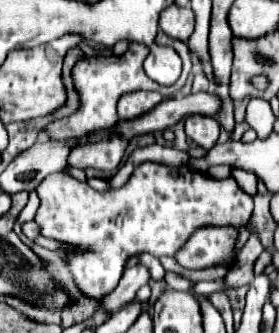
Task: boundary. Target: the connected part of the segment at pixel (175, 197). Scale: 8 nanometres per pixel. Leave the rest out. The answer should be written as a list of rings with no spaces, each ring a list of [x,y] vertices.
[[[144,162],[132,172],[122,188],[108,192],[96,192],[88,184],[58,172],[46,176],[36,192],[42,204],[34,220],[38,222],[42,236],[78,244],[86,250],[84,254],[68,258],[68,266],[78,290],[92,298],[102,298],[116,288],[124,264],[132,254],[150,252],[156,258],[176,256],[188,238],[206,226],[234,228],[238,232],[232,260],[216,264],[228,268],[248,242],[248,224],[254,208],[252,198],[238,188],[234,176],[216,180],[188,168],[188,164],[168,168],[166,164]]]

